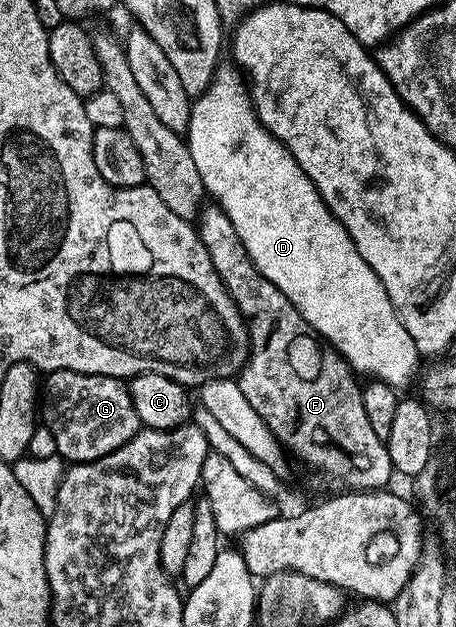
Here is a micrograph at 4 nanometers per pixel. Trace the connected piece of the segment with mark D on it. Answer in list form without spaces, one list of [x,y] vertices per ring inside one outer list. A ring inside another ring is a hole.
[[[220,63],[209,87],[203,95],[194,99],[185,139],[207,196],[215,199],[212,201],[227,215],[229,222],[233,222],[237,238],[241,238],[248,258],[257,266],[259,273],[269,278],[269,282],[273,282],[273,286],[277,286],[277,290],[293,302],[297,314],[313,326],[316,334],[332,344],[356,373],[364,372],[364,377],[384,380],[396,390],[403,390],[411,379],[412,383],[416,379],[421,357],[393,302],[389,302],[389,294],[381,278],[377,278],[373,266],[357,254],[353,238],[349,238],[345,226],[341,226],[329,206],[325,206],[309,174],[297,166],[297,158],[293,158],[287,147],[259,121],[251,105],[248,81],[234,63]]]

